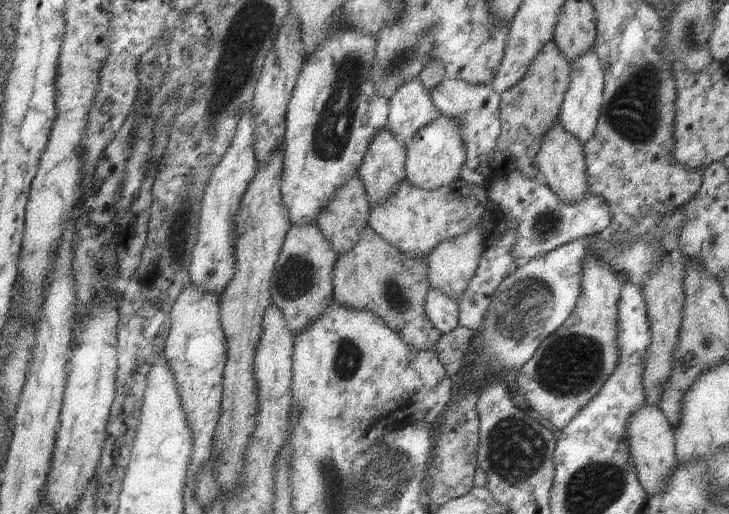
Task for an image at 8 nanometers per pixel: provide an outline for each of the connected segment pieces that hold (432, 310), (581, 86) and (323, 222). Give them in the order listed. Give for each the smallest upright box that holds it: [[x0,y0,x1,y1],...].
[[425,288,460,333],[560,48,606,145],[317,174,372,256]]

